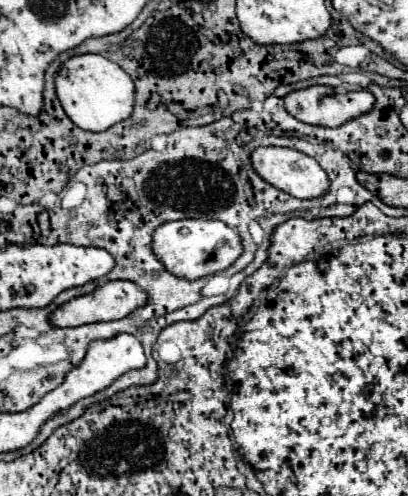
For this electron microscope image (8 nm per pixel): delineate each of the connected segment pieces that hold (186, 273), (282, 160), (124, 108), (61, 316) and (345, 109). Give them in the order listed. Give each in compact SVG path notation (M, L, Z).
M182 219L170 221L156 229L154 233L154 253L164 263L164 267L184 279L200 279L228 269L242 255L240 233L218 219Z
M258 147L252 153L252 165L256 169L256 173L268 181L270 185L286 191L288 195L296 197L296 199L316 199L328 193L330 187L330 179L326 175L326 171L318 165L316 159L296 151L296 149L288 149L288 147Z
M86 53L70 57L56 75L56 93L66 115L86 131L106 131L108 127L128 119L134 109L134 81L114 61Z
M106 281L94 293L76 297L76 299L64 303L62 307L58 307L54 311L54 315L50 317L50 321L56 327L78 327L78 325L96 323L96 321L114 321L114 319L122 319L122 317L130 315L134 309L142 307L144 303L148 303L148 295L136 283L132 283L132 281Z
M314 85L308 89L292 91L286 95L286 111L294 115L298 121L308 125L320 125L320 127L340 127L342 123L356 119L364 113L368 113L374 107L374 95L370 91L352 91L352 93L336 93L332 87Z

